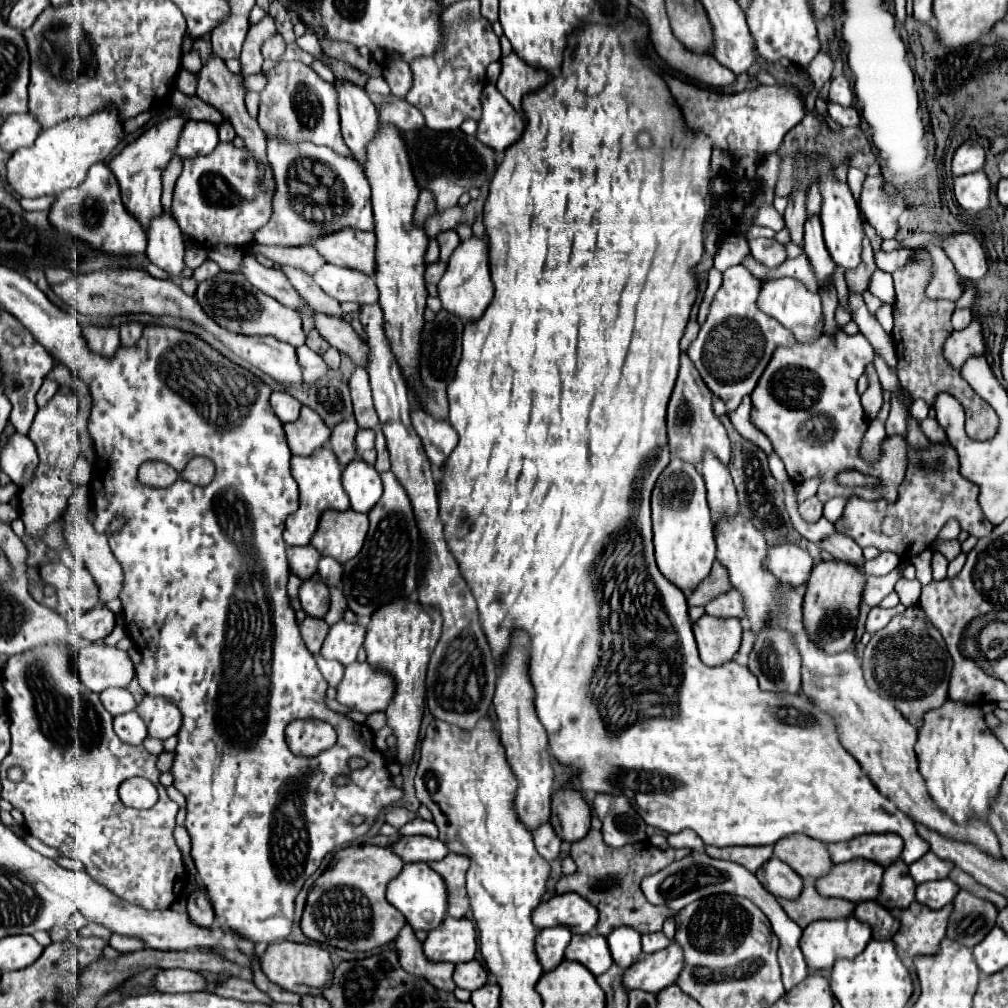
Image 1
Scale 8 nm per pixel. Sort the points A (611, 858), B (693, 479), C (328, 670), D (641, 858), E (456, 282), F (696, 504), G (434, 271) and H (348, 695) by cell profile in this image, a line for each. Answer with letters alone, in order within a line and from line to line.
A D
B F
C
E
G
H

